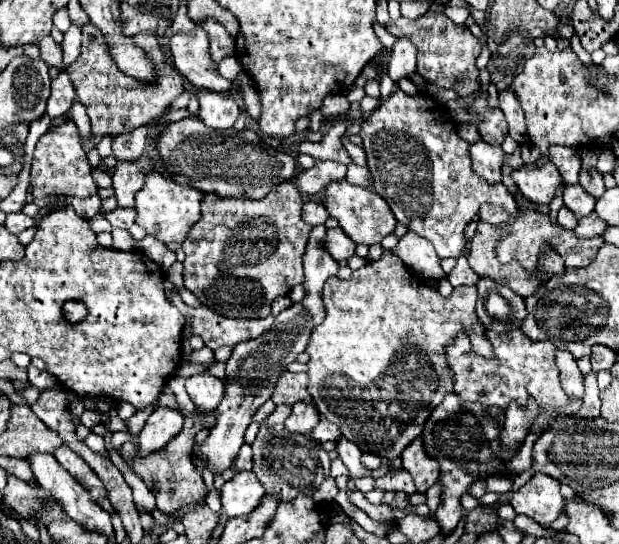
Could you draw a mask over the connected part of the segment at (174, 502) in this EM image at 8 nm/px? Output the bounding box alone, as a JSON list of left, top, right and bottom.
[118,419,208,515]

